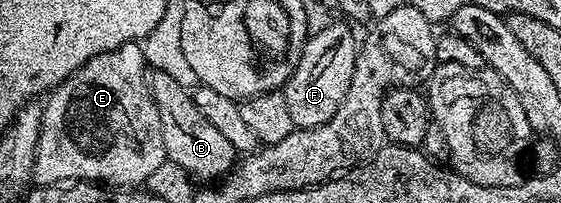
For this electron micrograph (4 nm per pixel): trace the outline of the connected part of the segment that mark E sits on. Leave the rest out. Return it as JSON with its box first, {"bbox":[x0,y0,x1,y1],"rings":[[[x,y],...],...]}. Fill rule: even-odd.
{"bbox":[32,42,166,187],"rings":[[[138,42],[123,43],[118,49],[95,55],[83,67],[79,67],[68,77],[63,84],[57,86],[44,98],[42,111],[42,127],[39,131],[37,154],[34,157],[32,180],[38,186],[56,185],[58,183],[72,183],[74,181],[91,181],[104,183],[109,187],[141,187],[144,186],[147,175],[152,175],[159,163],[166,161],[165,148],[163,147],[163,131],[159,123],[159,111],[151,99],[149,82],[147,80],[147,66],[142,46]]]}

